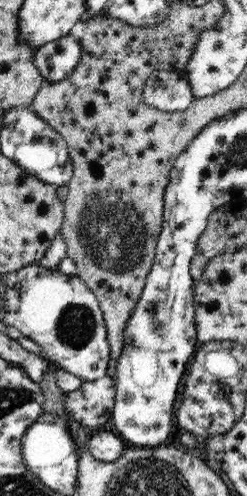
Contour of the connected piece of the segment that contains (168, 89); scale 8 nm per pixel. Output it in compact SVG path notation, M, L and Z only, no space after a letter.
M154 71L145 82L143 102L162 112L186 110L196 97L181 71Z

